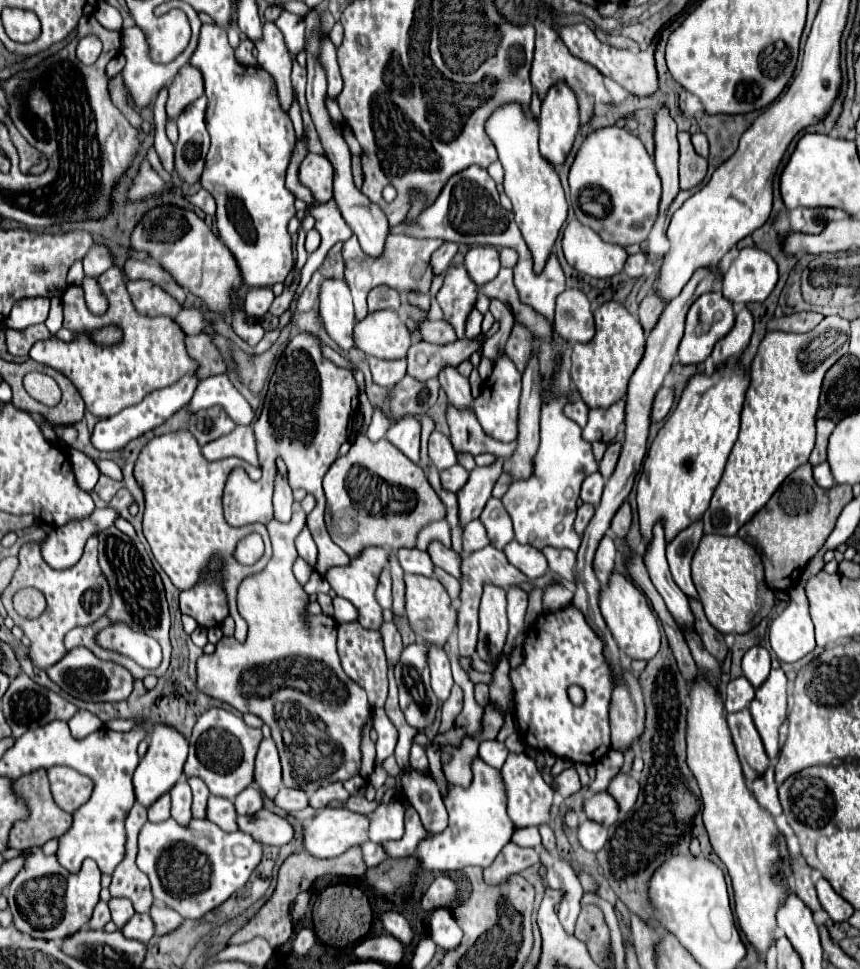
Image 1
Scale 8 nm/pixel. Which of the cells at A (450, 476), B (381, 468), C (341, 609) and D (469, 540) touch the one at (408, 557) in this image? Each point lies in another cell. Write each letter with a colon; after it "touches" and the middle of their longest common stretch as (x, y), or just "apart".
A: apart
B: touches (405, 547)
C: apart
D: apart

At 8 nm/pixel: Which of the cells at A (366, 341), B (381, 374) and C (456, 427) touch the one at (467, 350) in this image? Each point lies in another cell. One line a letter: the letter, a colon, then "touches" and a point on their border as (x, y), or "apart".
A: touches (408, 349)
B: touches (406, 366)
C: apart

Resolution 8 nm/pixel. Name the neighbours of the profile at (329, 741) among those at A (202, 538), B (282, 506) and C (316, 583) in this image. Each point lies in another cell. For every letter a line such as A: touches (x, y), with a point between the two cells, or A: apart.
A: touches (271, 546)
B: touches (289, 520)
C: touches (305, 591)

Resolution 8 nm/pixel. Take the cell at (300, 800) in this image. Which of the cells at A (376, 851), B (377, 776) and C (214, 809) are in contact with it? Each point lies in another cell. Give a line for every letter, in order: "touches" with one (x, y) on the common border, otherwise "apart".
A: apart
B: apart
C: apart

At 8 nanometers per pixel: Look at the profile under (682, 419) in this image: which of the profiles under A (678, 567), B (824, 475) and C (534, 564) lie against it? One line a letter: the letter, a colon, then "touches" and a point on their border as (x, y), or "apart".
A: touches (683, 530)
B: apart
C: apart

